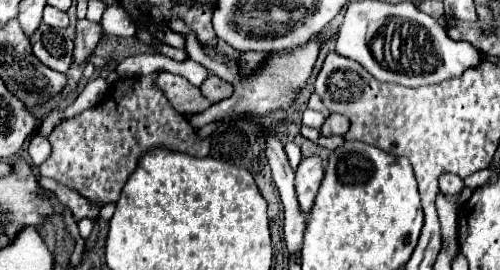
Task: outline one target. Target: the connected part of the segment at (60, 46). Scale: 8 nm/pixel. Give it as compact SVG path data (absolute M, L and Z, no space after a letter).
M41 23L31 35L31 45L41 63L55 71L67 73L73 61L73 33L69 33L69 29L55 29Z

